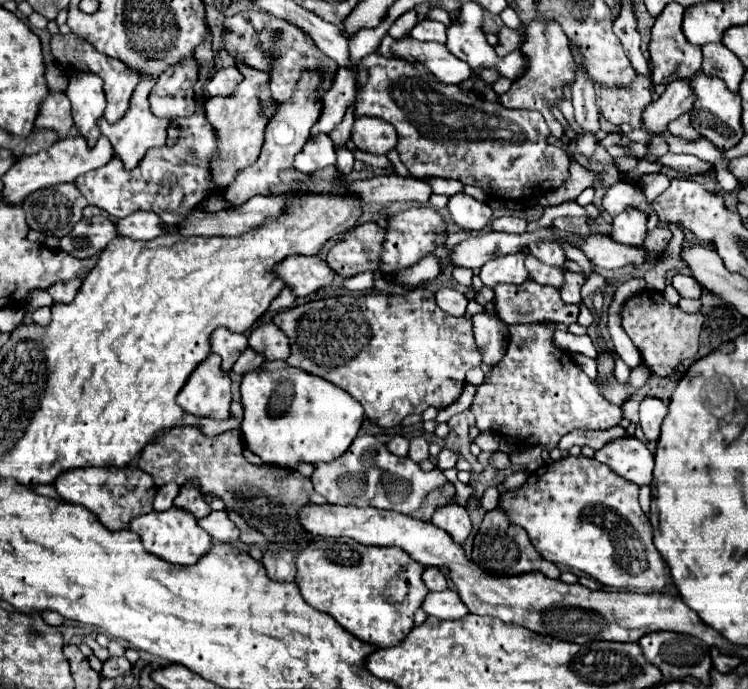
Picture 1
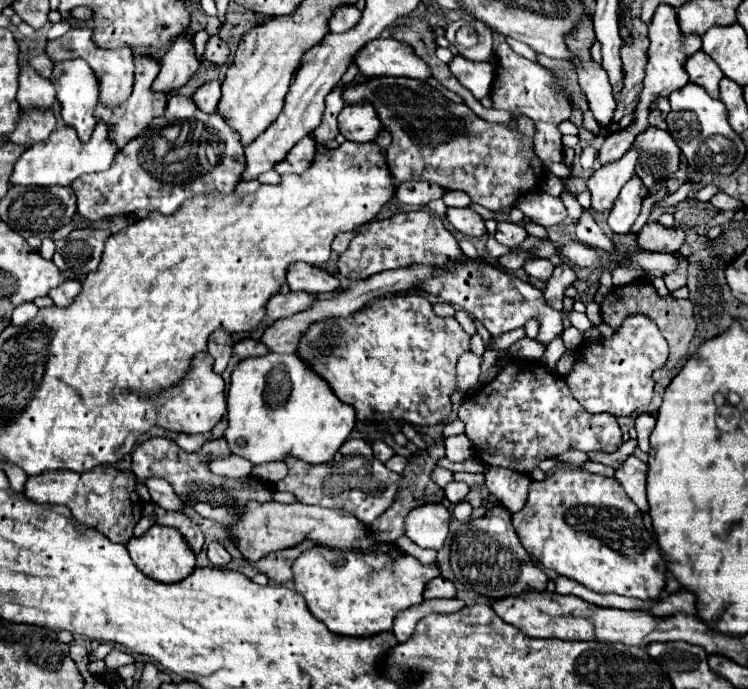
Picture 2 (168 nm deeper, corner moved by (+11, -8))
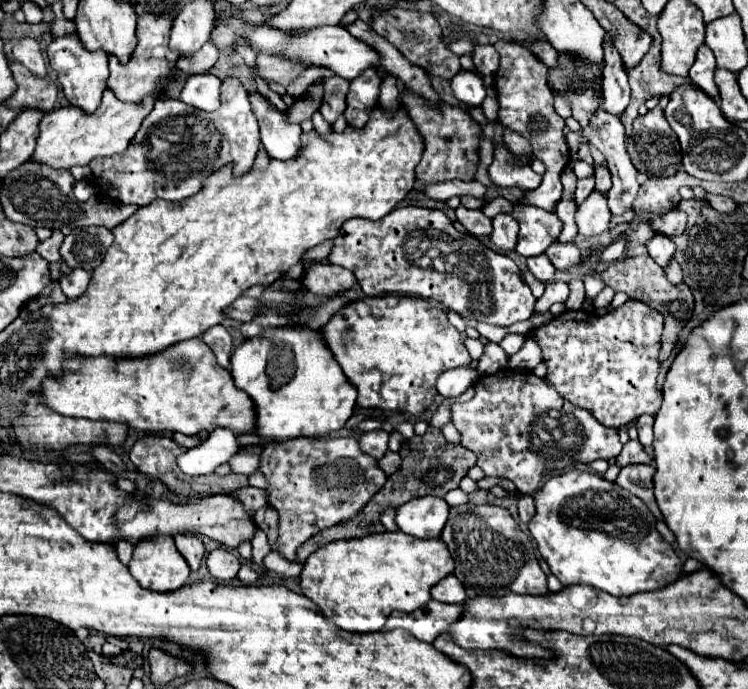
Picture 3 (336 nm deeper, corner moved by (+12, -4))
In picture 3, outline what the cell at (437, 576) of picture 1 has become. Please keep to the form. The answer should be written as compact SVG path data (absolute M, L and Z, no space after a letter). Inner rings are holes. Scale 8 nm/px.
M448 575L438 583L438 587L432 587L432 597L442 603L464 603L466 591L454 575Z

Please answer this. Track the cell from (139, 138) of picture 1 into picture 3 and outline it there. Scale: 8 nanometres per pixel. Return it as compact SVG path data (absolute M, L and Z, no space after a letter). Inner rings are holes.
M144 13L138 17L138 45L130 55L128 63L120 63L116 55L110 55L110 77L108 87L116 93L120 101L132 101L138 103L148 95L158 95L162 87L168 85L170 79L174 79L176 73L176 51L170 49L170 29L172 29L172 15L162 13Z

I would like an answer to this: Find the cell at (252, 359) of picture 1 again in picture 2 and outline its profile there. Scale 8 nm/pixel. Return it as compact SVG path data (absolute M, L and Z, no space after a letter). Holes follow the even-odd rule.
M243 339L239 343L235 343L233 347L233 353L239 357L239 359L249 359L249 357L261 357L265 355L265 347L261 347L259 341L255 339Z

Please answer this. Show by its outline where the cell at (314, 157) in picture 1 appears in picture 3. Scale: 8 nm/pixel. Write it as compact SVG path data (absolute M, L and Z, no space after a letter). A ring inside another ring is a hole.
M256 89L248 93L252 111L260 123L260 133L262 133L262 143L268 151L270 157L286 161L294 157L300 151L300 135L302 129L300 125L292 125L282 119L282 111L276 111L264 95L260 95Z

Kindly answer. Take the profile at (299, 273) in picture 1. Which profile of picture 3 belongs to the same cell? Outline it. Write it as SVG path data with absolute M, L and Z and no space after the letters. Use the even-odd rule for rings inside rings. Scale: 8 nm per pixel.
M314 263L310 269L306 269L304 275L304 287L316 295L330 297L342 291L348 291L356 285L356 277L352 271L346 271L344 267L330 265L330 263Z

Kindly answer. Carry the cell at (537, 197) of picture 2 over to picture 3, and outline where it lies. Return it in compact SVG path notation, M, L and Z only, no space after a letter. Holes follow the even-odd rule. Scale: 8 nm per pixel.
M496 41L494 49L500 53L500 71L496 73L496 81L494 81L498 103L500 103L498 121L510 131L528 139L532 145L534 157L546 165L546 173L542 177L540 187L534 191L528 191L528 199L522 199L520 203L554 211L556 209L554 203L562 197L560 173L570 163L570 149L562 133L564 119L558 117L558 113L554 111L554 95L546 85L548 67L538 57L534 57L526 47L512 41Z

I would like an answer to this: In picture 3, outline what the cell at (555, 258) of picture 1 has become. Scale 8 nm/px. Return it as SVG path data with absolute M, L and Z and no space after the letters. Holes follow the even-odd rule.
M538 255L538 257L532 257L532 259L526 259L526 265L530 269L530 273L542 281L542 283L550 283L554 279L554 273L556 269L552 267L550 259L546 255Z

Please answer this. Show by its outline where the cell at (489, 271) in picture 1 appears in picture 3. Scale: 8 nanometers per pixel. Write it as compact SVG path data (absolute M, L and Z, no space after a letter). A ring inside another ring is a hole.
M514 203L510 213L520 223L520 237L516 251L524 257L536 257L546 251L546 247L558 239L562 231L562 221L556 213L544 211L532 205Z

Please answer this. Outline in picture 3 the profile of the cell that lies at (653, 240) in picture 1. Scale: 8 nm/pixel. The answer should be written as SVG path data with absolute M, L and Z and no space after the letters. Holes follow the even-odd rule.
M672 209L664 215L658 215L654 217L652 221L652 229L654 233L660 233L660 235L668 235L668 237L674 237L674 235L682 235L684 229L686 229L686 213L684 211L678 211L678 209Z

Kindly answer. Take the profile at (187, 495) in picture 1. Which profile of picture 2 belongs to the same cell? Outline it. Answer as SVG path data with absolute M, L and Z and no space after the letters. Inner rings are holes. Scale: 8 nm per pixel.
M147 503L147 505L145 505L145 515L155 515L159 525L167 525L167 527L175 527L175 529L179 529L181 535L189 539L191 549L193 549L195 553L203 547L205 541L203 541L203 533L201 533L201 529L199 529L199 527L185 515L185 513L179 513L179 511L167 511L167 509L157 507L155 503Z

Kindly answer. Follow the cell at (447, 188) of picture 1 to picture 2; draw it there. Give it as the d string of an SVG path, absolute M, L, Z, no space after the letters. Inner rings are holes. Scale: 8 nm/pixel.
M447 191L445 197L443 197L443 203L447 207L469 207L471 199L461 191Z

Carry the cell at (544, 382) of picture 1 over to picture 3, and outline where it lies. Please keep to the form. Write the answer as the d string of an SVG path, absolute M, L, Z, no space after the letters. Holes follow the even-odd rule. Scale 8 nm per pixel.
M498 371L494 375L482 375L476 385L476 395L468 403L452 405L452 423L460 433L460 445L470 449L478 461L476 465L492 477L510 479L522 495L534 495L540 489L544 475L548 471L562 471L576 465L586 465L596 459L612 459L618 457L622 443L618 439L616 429L608 429L596 423L594 415L588 409L574 407L564 401L554 387L550 387L544 379L536 377L532 371Z

